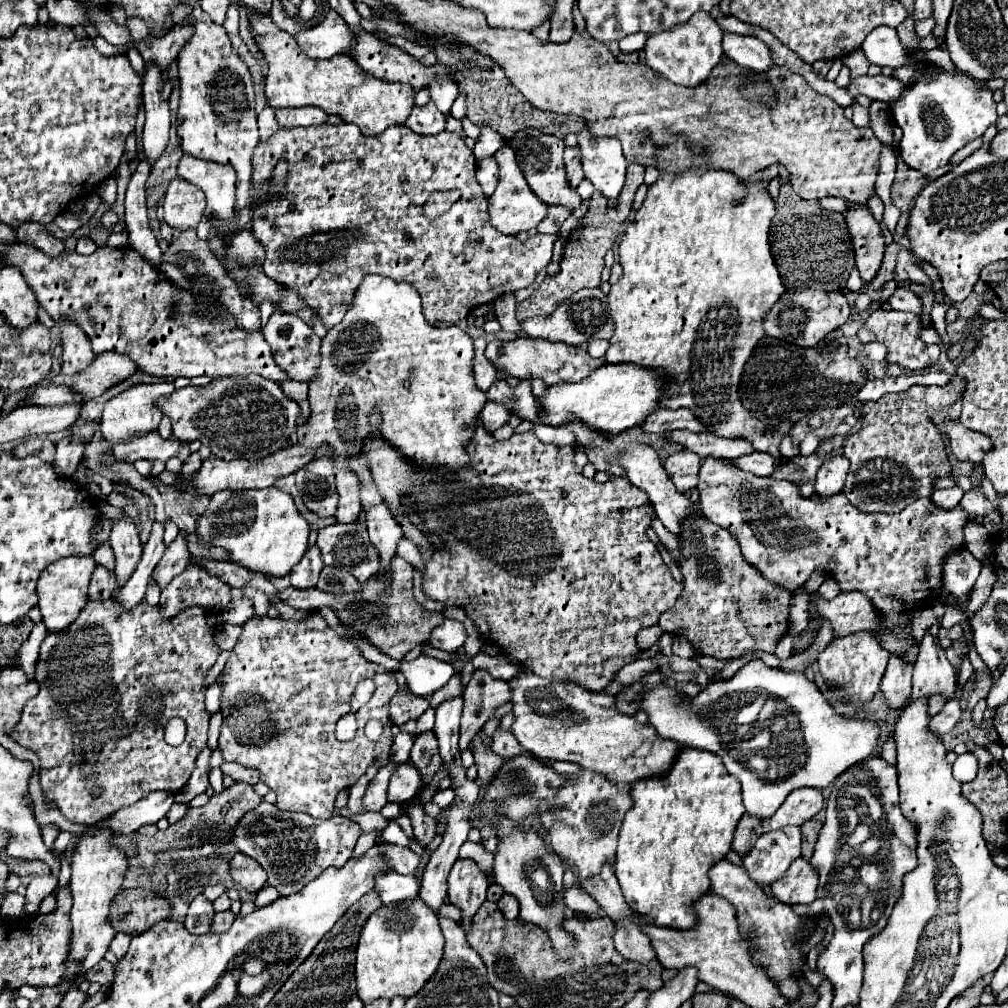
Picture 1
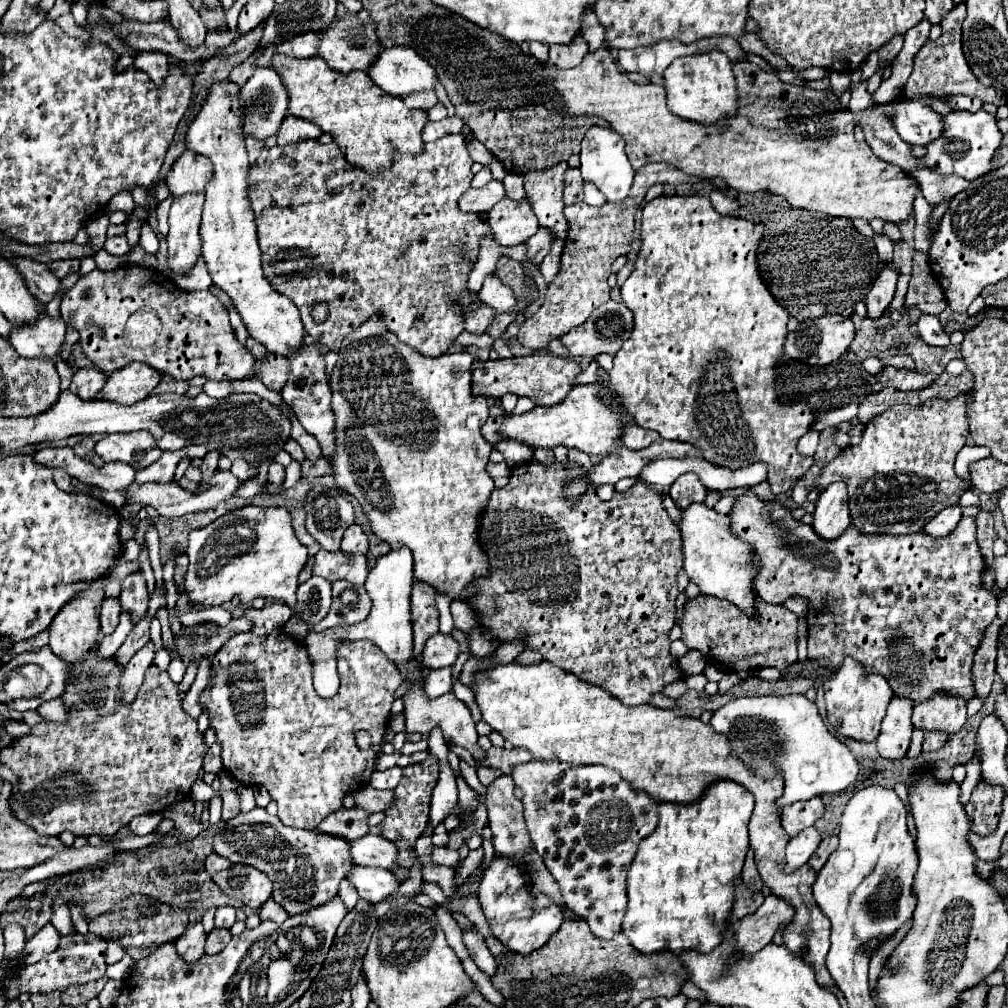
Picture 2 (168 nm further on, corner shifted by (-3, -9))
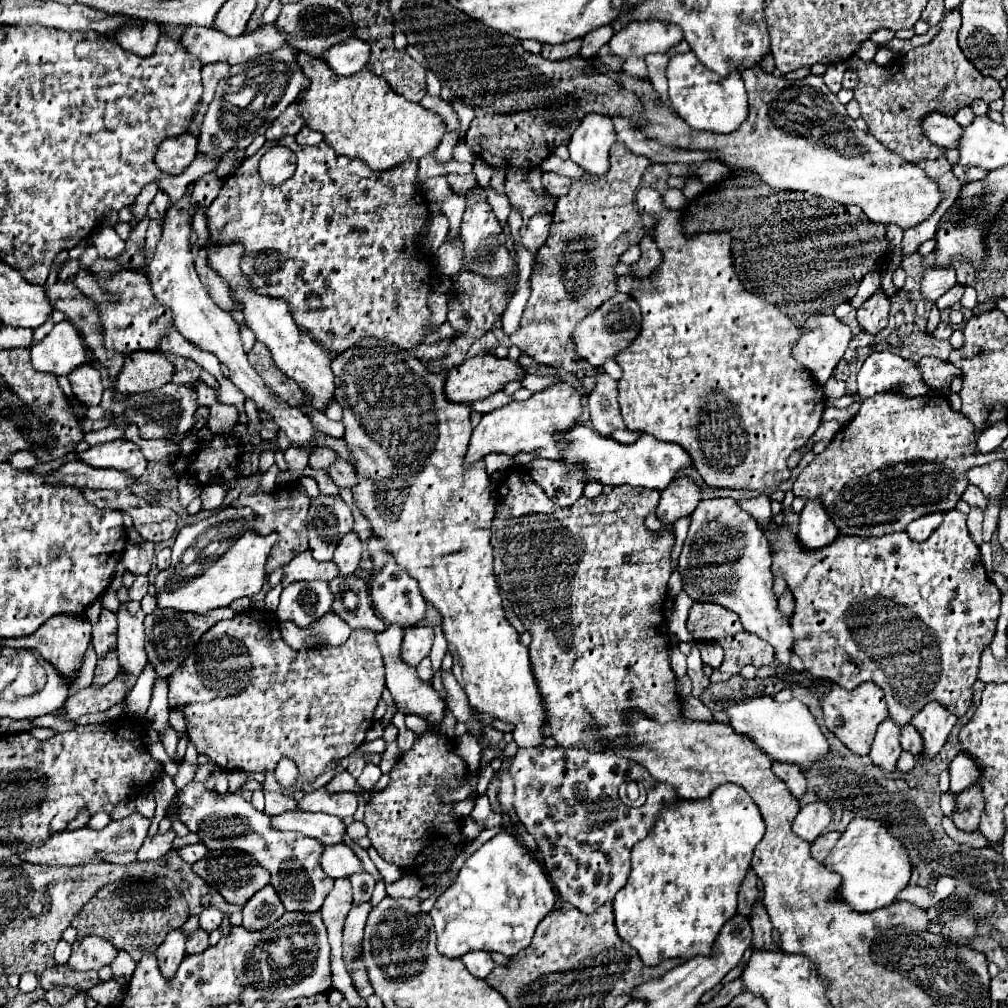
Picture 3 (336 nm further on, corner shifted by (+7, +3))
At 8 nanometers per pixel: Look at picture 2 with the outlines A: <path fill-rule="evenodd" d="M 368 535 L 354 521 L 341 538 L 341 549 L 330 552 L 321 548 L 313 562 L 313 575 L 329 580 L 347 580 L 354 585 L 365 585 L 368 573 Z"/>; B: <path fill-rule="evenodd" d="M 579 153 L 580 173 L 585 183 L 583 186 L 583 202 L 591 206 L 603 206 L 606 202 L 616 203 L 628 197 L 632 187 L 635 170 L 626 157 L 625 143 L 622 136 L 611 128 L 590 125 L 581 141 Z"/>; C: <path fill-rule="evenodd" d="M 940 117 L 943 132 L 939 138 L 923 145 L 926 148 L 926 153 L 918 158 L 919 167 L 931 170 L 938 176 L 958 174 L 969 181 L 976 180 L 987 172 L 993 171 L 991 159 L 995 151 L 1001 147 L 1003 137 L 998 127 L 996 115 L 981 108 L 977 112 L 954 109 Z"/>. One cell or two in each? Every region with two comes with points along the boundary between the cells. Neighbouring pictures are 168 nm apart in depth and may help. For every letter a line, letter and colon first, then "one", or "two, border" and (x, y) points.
A: two, border (341, 549), (348, 554), (360, 553), (366, 555)
B: two, border (585, 182), (591, 182), (607, 201)
C: one

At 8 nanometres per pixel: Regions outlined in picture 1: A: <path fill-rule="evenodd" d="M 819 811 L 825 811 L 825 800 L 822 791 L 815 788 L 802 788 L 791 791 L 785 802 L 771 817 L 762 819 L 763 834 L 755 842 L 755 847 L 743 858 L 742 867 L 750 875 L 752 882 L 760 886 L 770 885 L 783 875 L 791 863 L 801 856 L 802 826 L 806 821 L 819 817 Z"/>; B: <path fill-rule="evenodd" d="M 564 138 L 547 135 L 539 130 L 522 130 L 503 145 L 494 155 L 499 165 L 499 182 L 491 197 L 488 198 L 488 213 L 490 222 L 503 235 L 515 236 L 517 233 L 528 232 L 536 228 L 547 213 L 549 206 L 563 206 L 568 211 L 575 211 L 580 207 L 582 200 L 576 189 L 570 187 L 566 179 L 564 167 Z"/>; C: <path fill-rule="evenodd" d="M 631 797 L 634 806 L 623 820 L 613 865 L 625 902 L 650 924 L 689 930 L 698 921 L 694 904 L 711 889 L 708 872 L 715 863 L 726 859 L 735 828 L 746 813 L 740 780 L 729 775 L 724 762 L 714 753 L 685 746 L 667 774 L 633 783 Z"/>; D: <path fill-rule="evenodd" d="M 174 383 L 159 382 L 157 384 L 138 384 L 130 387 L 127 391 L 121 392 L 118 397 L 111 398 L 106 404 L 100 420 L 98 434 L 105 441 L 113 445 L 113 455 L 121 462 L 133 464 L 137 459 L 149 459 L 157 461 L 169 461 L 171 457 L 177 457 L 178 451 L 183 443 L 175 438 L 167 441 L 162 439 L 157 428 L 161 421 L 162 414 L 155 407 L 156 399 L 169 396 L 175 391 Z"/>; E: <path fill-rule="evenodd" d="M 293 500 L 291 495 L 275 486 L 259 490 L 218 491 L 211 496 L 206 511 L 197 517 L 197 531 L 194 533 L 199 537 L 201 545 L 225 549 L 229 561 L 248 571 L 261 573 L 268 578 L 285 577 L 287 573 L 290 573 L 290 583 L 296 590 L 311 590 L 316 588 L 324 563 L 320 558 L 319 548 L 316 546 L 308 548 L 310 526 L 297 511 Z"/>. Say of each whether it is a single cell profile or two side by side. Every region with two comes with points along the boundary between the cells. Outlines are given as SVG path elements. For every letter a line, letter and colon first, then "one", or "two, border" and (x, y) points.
A: two, border (801, 826), (787, 825), (763, 833)
B: two, border (507, 143), (514, 152), (518, 167), (523, 173), (528, 187), (548, 206)
C: one
D: two, border (157, 431), (151, 431), (114, 444)
E: two, border (308, 548), (299, 560), (290, 572)

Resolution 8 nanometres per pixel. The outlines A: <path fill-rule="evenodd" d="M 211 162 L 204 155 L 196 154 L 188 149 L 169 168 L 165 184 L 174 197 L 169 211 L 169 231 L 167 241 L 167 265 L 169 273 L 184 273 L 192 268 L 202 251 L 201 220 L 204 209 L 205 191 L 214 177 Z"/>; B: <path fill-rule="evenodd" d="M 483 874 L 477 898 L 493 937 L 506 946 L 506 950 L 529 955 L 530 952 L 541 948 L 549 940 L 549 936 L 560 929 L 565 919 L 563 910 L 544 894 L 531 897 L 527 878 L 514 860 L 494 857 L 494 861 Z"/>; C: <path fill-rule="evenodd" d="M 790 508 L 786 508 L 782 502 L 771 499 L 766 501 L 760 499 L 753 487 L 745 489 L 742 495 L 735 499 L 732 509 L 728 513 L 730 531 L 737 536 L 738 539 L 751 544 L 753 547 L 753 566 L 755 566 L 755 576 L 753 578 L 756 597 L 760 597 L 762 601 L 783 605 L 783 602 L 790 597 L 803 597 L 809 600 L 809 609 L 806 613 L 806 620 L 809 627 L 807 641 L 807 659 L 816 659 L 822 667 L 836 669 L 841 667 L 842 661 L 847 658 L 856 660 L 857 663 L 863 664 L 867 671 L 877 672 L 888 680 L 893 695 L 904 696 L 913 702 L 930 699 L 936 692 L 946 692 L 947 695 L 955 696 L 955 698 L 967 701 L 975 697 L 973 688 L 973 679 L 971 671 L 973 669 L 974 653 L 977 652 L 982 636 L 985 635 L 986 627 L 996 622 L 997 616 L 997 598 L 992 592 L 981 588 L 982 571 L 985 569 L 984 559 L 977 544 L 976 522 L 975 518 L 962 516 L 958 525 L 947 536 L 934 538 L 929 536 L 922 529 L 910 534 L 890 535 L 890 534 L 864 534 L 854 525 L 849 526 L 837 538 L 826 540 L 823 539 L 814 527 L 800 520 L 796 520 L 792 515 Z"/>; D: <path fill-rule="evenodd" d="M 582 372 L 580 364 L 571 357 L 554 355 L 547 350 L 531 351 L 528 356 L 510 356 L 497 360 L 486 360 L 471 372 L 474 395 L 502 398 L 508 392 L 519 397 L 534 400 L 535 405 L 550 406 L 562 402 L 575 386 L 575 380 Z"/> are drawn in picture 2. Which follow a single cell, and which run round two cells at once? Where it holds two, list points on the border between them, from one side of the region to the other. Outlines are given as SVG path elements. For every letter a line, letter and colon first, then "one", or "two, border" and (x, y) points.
A: two, border (203, 194), (191, 193), (174, 197)
B: one
C: one
D: one

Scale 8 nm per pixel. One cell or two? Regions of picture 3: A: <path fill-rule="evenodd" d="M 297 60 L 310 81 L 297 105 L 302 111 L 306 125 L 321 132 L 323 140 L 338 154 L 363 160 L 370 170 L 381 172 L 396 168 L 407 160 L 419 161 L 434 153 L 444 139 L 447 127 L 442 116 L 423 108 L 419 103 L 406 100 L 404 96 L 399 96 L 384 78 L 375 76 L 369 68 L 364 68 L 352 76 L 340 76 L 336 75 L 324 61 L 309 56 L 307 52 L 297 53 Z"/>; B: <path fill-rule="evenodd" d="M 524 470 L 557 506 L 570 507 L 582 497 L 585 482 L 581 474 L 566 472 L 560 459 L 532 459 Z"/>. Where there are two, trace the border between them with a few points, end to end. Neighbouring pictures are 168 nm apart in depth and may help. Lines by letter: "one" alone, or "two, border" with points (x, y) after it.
A: one
B: one

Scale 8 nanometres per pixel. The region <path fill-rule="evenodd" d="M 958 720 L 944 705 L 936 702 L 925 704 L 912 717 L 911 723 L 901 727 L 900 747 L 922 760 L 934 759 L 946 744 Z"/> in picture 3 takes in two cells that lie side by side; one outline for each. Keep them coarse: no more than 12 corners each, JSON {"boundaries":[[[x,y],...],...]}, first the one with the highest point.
{"boundaries":[[[925,704],[911,720],[923,742],[917,758],[939,755],[958,720]],[[911,723],[901,727],[900,747],[914,757],[923,747]]]}

